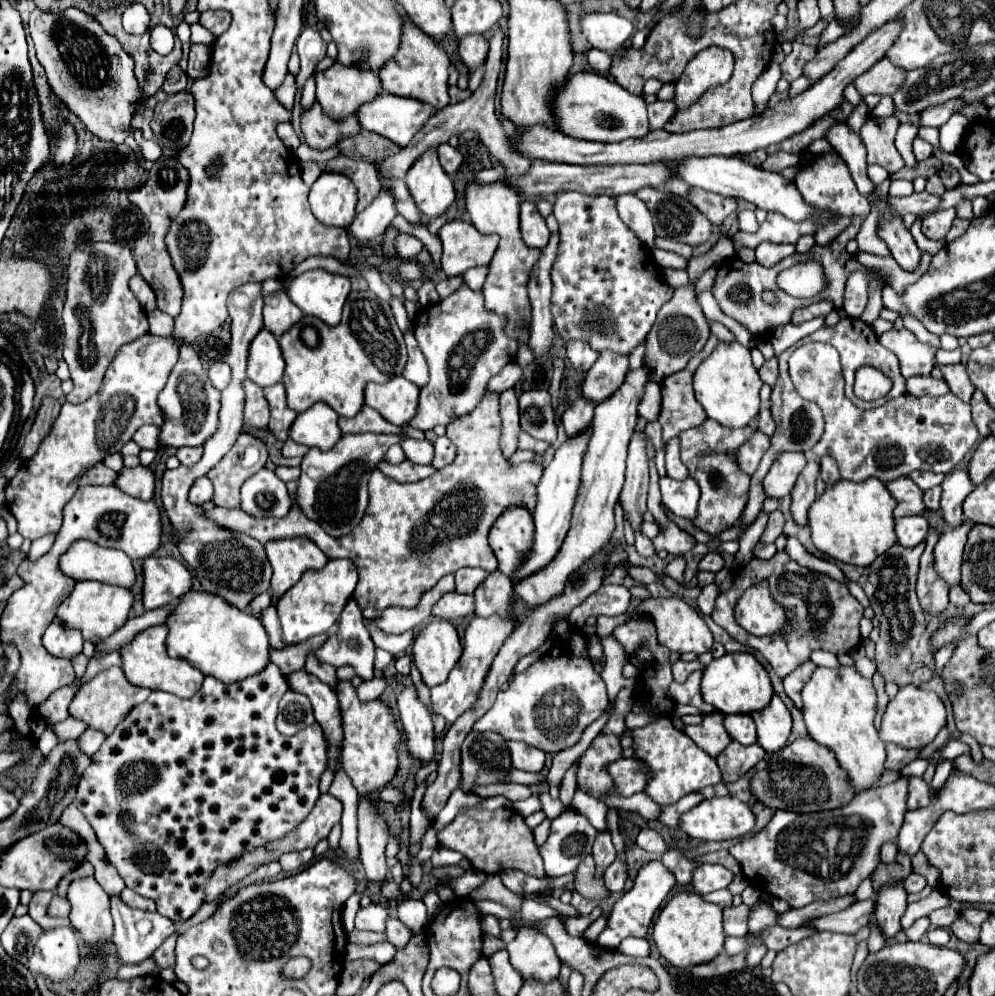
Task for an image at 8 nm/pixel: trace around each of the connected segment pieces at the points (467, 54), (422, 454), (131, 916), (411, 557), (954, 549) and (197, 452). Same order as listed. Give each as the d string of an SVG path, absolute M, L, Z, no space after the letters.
M465 37L459 41L459 57L469 71L481 67L487 59L489 43L483 37Z
M403 439L401 447L405 451L405 457L413 463L429 465L433 457L433 445L429 441L417 441L417 439Z
M111 899L111 915L113 915L113 923L115 923L113 945L115 945L119 965L139 965L139 963L143 963L175 931L173 921L165 919L157 911L153 911L153 913L137 911L137 909L127 907L121 899L117 899L117 901Z
M487 393L483 401L467 415L455 419L447 427L447 437L457 447L455 461L439 469L427 479L415 481L415 483L397 483L389 477L385 477L379 469L373 469L369 479L369 507L365 511L365 517L357 529L353 529L351 535L345 537L331 537L321 527L317 527L315 521L305 517L297 501L293 501L289 513L281 519L277 517L251 517L241 507L237 509L225 509L215 507L209 513L219 525L227 525L227 529L235 529L239 533L245 533L249 537L257 537L257 541L267 543L269 539L281 539L281 537L295 537L295 535L307 535L311 541L321 547L321 551L329 559L351 559L357 565L359 571L359 585L355 589L355 599L361 607L373 605L375 609L385 609L389 605L415 605L417 597L429 587L433 587L443 575L455 573L461 567L479 567L479 569L497 569L497 559L487 543L489 529L493 521L501 515L501 511L509 505L529 505L533 511L535 505L535 487L541 479L543 467L537 461L521 463L521 465L509 465L505 457L501 457L499 441L497 441L497 409L499 409L499 393Z
M965 521L957 529L947 529L939 537L939 541L937 541L935 549L933 549L935 573L947 583L949 589L959 583L959 577L961 577L961 555L963 555L963 547L965 547L967 533L969 533L971 525L973 525L971 521Z
M181 447L177 449L177 459L183 463L183 465L193 465L201 459L203 455L203 447Z

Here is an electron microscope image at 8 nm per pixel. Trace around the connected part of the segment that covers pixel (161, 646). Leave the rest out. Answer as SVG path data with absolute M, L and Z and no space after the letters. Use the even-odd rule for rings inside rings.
M157 625L157 627L141 631L127 645L121 645L119 653L123 659L123 673L133 685L147 687L151 691L155 691L155 689L169 691L169 693L175 693L179 697L193 697L193 693L197 693L197 689L201 687L201 681L205 675L201 671L197 671L193 665L189 665L187 661L171 659L167 655L167 651L165 651L167 631L169 629L165 629L165 625Z

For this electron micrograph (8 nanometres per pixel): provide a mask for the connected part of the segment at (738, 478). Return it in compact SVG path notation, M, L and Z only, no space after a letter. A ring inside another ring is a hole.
M707 419L699 427L683 431L679 435L681 461L687 465L691 477L695 477L701 487L699 515L695 521L699 529L707 533L719 533L737 523L737 517L741 515L741 509L747 501L751 477L737 465L733 449L739 449L753 435L753 431L757 431L757 423L745 429L733 429L733 433L729 433L729 429L721 429L721 425Z

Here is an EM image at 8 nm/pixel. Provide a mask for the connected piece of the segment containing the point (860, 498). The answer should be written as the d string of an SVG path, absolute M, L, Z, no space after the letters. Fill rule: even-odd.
M869 477L853 483L839 479L829 485L809 507L809 527L815 547L849 565L871 565L873 559L889 549L897 539L893 533L893 497L881 481Z

